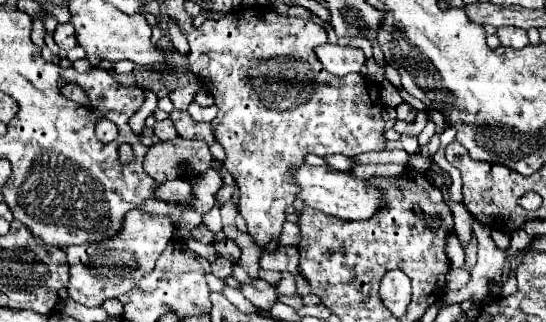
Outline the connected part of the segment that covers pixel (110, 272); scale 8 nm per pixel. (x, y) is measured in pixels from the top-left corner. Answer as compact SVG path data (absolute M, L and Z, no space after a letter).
M130 210L122 222L122 228L116 236L110 236L102 242L88 242L82 246L68 246L66 256L70 264L70 284L68 294L84 306L102 306L104 300L122 296L130 292L142 278L148 274L162 250L172 238L172 220L168 216L148 216L146 212Z

